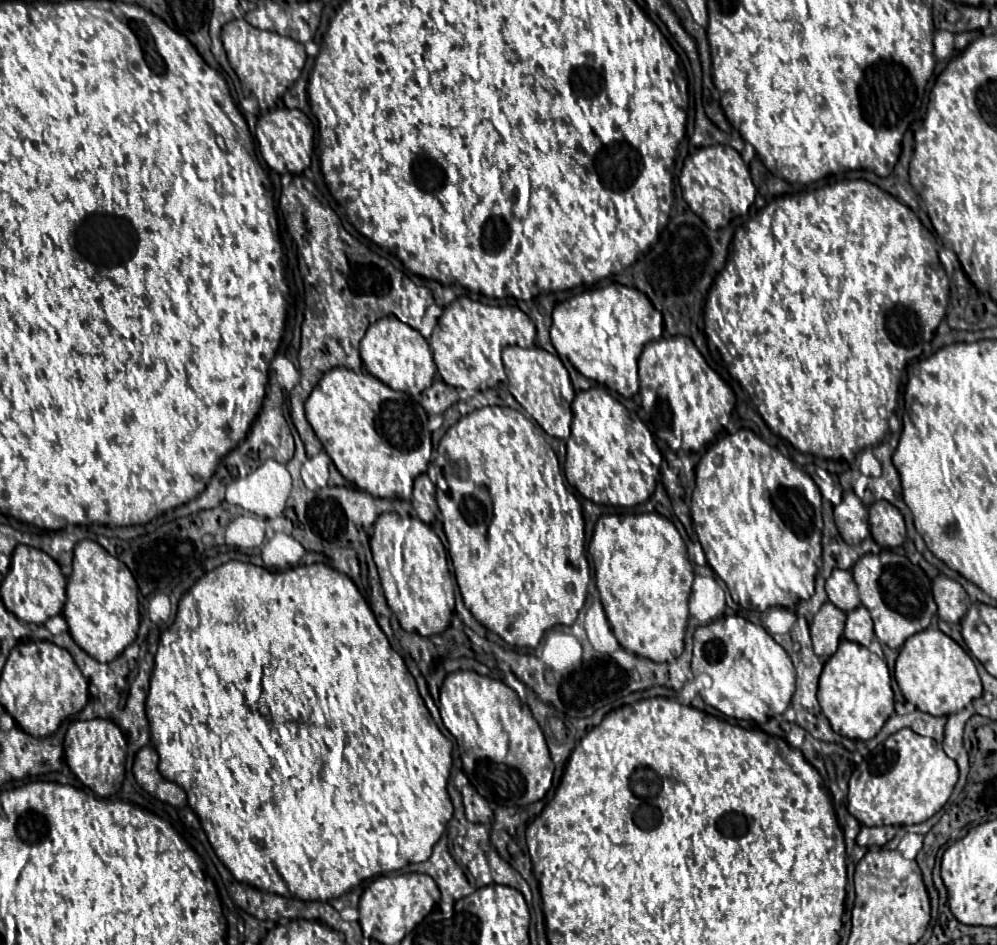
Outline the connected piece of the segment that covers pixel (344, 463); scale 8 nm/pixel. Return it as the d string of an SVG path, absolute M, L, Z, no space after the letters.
M341 366L323 374L305 402L305 412L345 480L375 498L410 500L412 476L427 472L433 446L427 414L409 394L385 386L369 372L353 372Z

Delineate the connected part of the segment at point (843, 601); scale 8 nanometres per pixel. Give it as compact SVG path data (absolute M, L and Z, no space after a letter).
M835 568L833 574L829 576L827 584L825 584L825 590L827 590L829 600L843 612L851 612L861 604L857 586L855 586L853 576L851 576L849 570Z

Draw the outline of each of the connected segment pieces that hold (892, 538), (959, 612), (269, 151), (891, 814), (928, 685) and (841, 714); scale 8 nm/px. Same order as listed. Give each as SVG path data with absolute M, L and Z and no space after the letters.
M879 500L869 508L869 528L873 540L883 548L897 548L905 542L903 516L887 500Z
M937 576L933 580L933 598L937 602L937 616L945 622L959 622L967 612L967 592L957 580Z
M276 107L259 116L255 137L268 167L283 175L285 173L301 174L310 166L314 151L314 134L312 123L300 110Z
M903 728L891 734L883 744L879 744L851 774L849 778L849 794L847 794L847 810L865 826L909 826L929 820L937 814L943 804L949 800L959 778L959 768L955 760L951 760L939 742L933 738L925 738L915 734L911 728Z
M927 628L907 638L895 664L895 680L907 702L931 716L949 716L981 698L981 678L971 656L939 628Z
M841 640L839 650L825 662L819 678L819 704L831 728L851 740L871 740L895 712L891 690L891 674L887 662L865 646L851 640Z

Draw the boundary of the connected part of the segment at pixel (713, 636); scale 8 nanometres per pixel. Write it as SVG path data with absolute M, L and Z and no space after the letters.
M725 616L695 630L691 670L695 676L707 674L711 678L711 686L699 690L705 704L737 720L755 720L757 724L763 724L769 718L783 714L795 692L795 666L789 654L771 638L771 634L763 626L753 624L741 616Z

